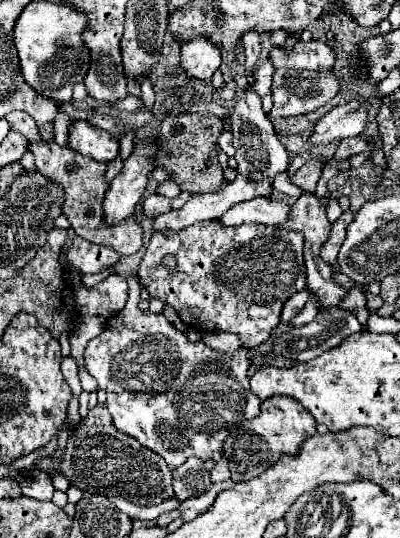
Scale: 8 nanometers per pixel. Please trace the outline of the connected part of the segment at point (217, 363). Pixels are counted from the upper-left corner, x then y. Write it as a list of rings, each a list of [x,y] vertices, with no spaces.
[[[127,277],[127,283],[129,283],[127,307],[111,317],[109,325],[105,327],[105,331],[99,337],[95,337],[87,343],[85,365],[87,365],[89,373],[97,379],[99,389],[103,389],[107,393],[105,405],[113,417],[115,429],[135,437],[143,447],[159,453],[167,461],[169,469],[183,465],[187,461],[187,457],[201,457],[203,461],[207,461],[207,459],[211,459],[211,455],[215,451],[221,451],[223,441],[229,437],[229,433],[233,429],[237,429],[237,425],[259,415],[261,399],[249,389],[247,369],[249,369],[251,361],[255,357],[259,357],[261,353],[267,353],[269,349],[273,349],[275,337],[281,337],[283,333],[291,331],[293,327],[303,327],[303,325],[311,323],[317,315],[317,301],[313,301],[313,295],[309,295],[305,309],[299,315],[295,315],[289,323],[279,323],[277,331],[267,341],[263,341],[257,349],[241,347],[235,353],[227,355],[227,353],[219,353],[219,351],[207,347],[203,341],[197,341],[197,343],[189,341],[187,335],[177,331],[165,319],[163,313],[155,315],[151,311],[141,311],[137,307],[139,289],[141,289],[139,279]]]

